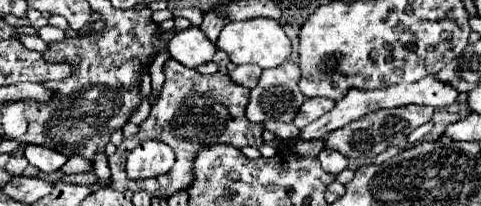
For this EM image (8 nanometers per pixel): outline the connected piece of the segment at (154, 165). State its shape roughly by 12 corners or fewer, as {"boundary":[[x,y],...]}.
{"boundary":[[145,141],[127,157],[127,175],[147,179],[167,173],[175,153]]}

